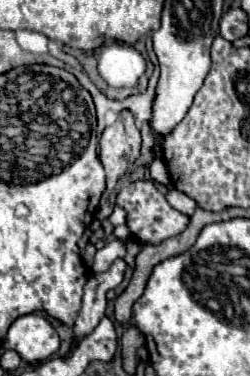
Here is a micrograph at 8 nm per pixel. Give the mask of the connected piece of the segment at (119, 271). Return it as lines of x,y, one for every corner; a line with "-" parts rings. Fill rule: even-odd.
115,260
109,270
105,272
99,272
99,274
93,274
87,284
85,284
85,294
83,294
83,308
75,320
75,326
73,326
73,346
69,350
69,354
73,352
73,348
87,336
95,330
95,326
101,322
101,318
105,316
105,308
107,308
107,290
111,288
117,288
123,280
123,274
125,274
125,260

